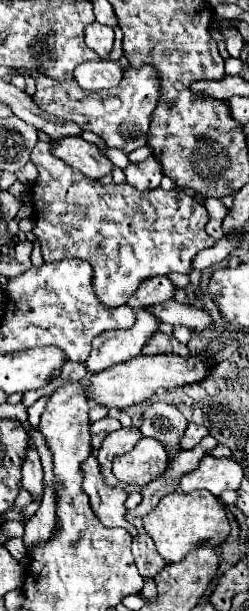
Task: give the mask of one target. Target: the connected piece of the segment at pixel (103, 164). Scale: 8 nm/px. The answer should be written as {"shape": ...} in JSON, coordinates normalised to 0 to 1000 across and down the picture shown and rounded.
{"shape":[[[261,224],[245,231],[213,231],[213,227],[197,227],[197,231],[213,234],[213,254],[229,254],[237,260],[253,260],[293,277],[325,280],[341,290],[373,290],[382,296],[406,293],[406,290],[422,290],[422,286],[438,286],[454,280],[454,273],[462,273],[422,254],[406,254],[406,247],[398,247],[398,241],[382,234],[333,231],[325,224]]]}

